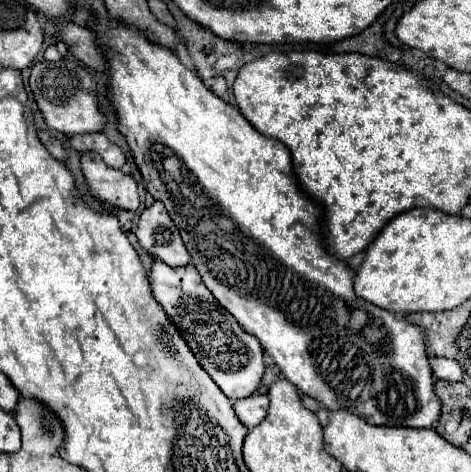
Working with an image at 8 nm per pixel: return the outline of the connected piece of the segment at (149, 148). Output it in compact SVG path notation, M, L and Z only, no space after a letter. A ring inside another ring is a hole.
M95 17L95 23L97 23L97 45L101 47L101 53L103 53L103 59L107 65L107 77L109 77L107 97L117 113L117 129L125 137L127 145L135 157L135 163L137 163L137 167L143 175L143 181L147 185L147 191L155 197L155 201L161 201L165 205L171 219L175 221L175 225L183 237L183 243L191 255L191 263L201 273L207 289L219 299L219 303L239 321L239 325L247 333L251 333L259 339L265 353L269 353L273 357L275 365L281 369L283 377L287 381L291 381L295 387L299 387L301 393L323 403L327 409L353 411L371 425L433 427L435 421L439 419L439 413L441 413L441 401L433 391L433 373L429 367L429 359L427 359L427 351L425 351L425 335L421 335L421 327L413 327L411 323L397 319L393 313L383 311L383 309L355 297L353 271L345 263L341 263L339 259L327 255L327 251L323 249L321 231L319 231L321 229L321 225L319 225L321 209L299 191L295 175L293 175L293 167L291 167L289 149L281 141L265 137L257 129L253 129L253 125L239 113L239 109L235 109L233 105L229 105L227 101L217 97L201 81L201 77L193 69L185 67L179 61L179 57L171 49L151 43L139 29L129 27L121 21L115 21L115 19L109 21L103 17Z

